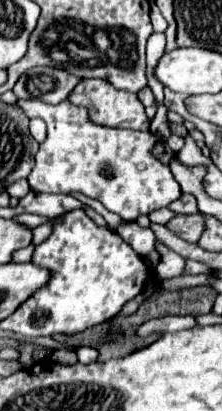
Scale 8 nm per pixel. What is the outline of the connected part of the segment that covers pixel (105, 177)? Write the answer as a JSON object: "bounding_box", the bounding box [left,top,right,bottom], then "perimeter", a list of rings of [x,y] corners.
{"bounding_box":[17,100,181,222],"perimeter":[[[17,100],[17,106],[23,108],[27,118],[41,118],[47,124],[47,140],[39,146],[39,152],[35,154],[35,168],[29,174],[29,186],[33,192],[49,192],[49,194],[79,192],[99,200],[109,212],[115,212],[123,220],[131,220],[131,222],[139,214],[151,214],[153,210],[165,208],[181,196],[181,188],[177,180],[171,176],[171,170],[151,156],[151,148],[157,142],[153,134],[93,124],[87,116],[87,108],[73,106],[69,100],[57,106],[45,104],[41,100]]]}

